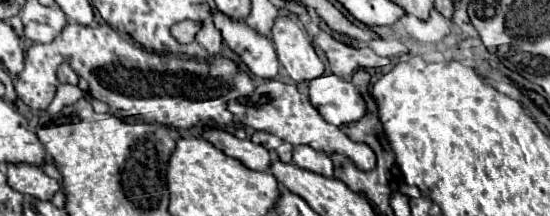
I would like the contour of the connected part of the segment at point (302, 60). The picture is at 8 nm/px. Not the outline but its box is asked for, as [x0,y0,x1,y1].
[272,17,324,81]

